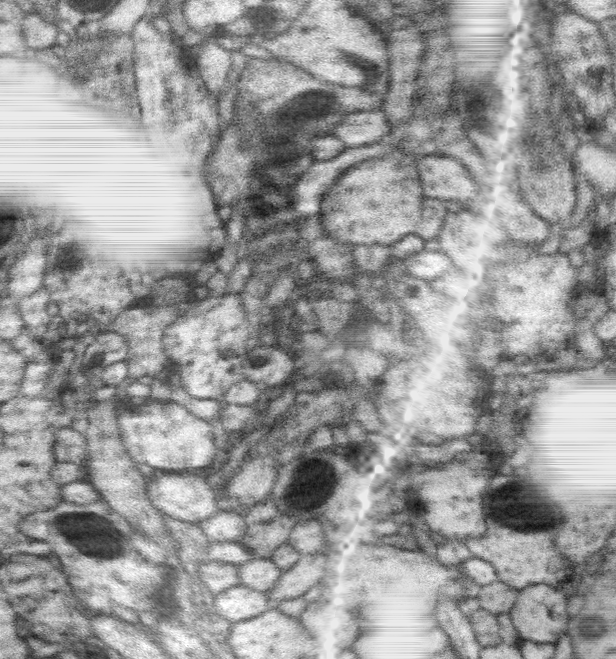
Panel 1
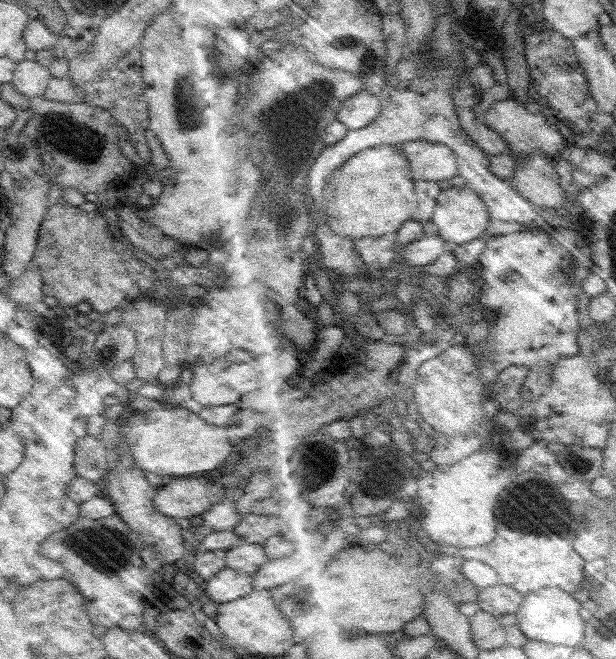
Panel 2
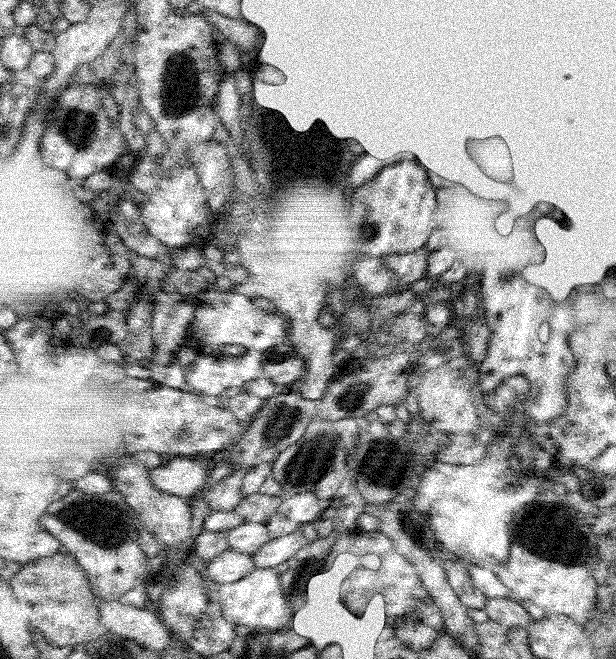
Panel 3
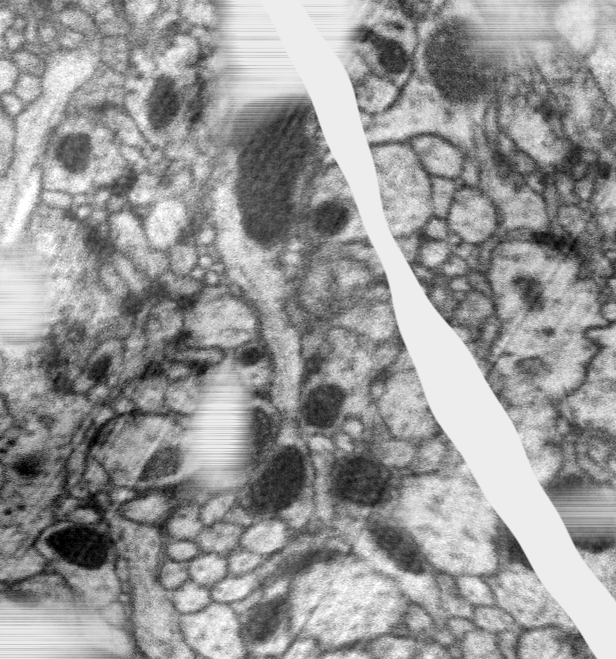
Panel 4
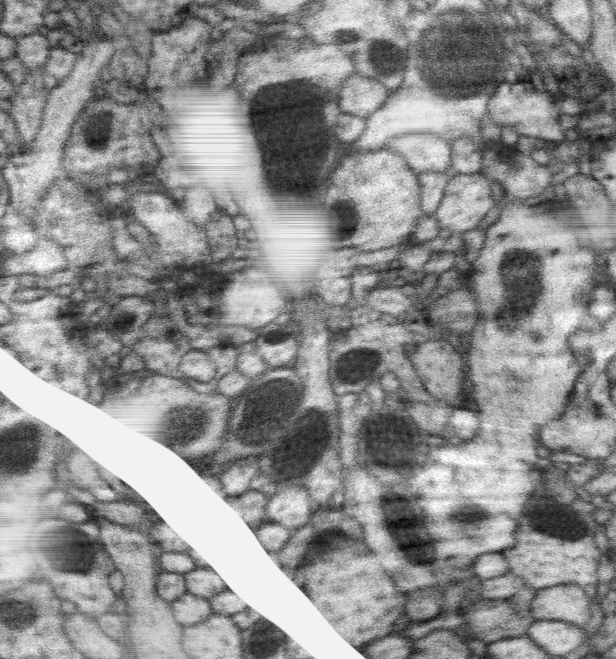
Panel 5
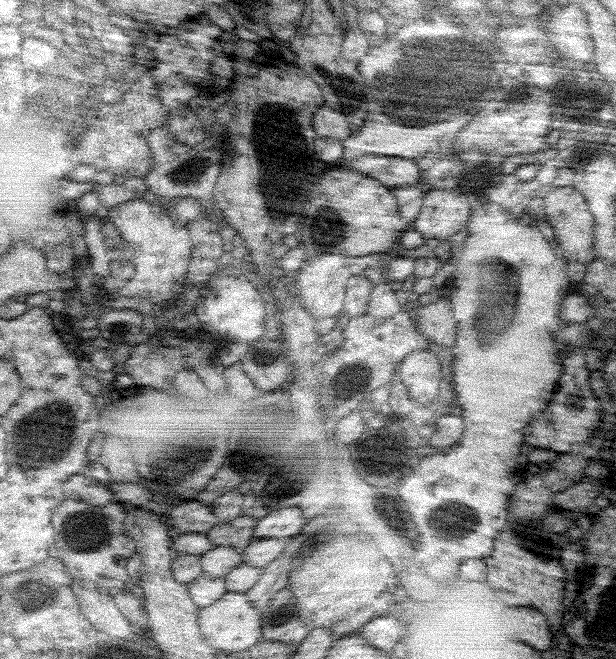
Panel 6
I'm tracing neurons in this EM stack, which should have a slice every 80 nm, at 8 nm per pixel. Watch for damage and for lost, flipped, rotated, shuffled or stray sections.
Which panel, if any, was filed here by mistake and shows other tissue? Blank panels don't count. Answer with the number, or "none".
none

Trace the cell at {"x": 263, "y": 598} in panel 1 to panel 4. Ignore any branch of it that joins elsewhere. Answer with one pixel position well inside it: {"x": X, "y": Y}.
{"x": 189, "y": 597}

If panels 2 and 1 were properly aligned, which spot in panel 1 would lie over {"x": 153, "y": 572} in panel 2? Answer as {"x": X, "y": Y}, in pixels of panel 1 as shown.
{"x": 148, "y": 569}

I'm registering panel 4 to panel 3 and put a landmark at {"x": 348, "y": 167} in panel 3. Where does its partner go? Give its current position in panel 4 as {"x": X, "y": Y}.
{"x": 313, "y": 159}

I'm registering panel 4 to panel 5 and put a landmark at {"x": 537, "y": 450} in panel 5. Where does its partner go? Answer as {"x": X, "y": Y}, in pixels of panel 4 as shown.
{"x": 561, "y": 427}

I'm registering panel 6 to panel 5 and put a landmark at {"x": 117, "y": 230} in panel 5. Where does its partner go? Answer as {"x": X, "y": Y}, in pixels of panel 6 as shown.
{"x": 97, "y": 242}

